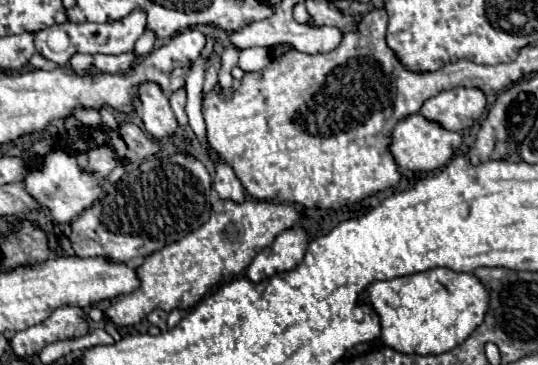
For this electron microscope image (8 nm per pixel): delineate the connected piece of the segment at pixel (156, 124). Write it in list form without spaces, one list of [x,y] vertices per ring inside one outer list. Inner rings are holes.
[[[144,83],[138,91],[138,99],[140,99],[140,117],[144,121],[146,131],[156,141],[172,137],[178,129],[178,121],[170,109],[168,95],[164,95],[158,85]]]

